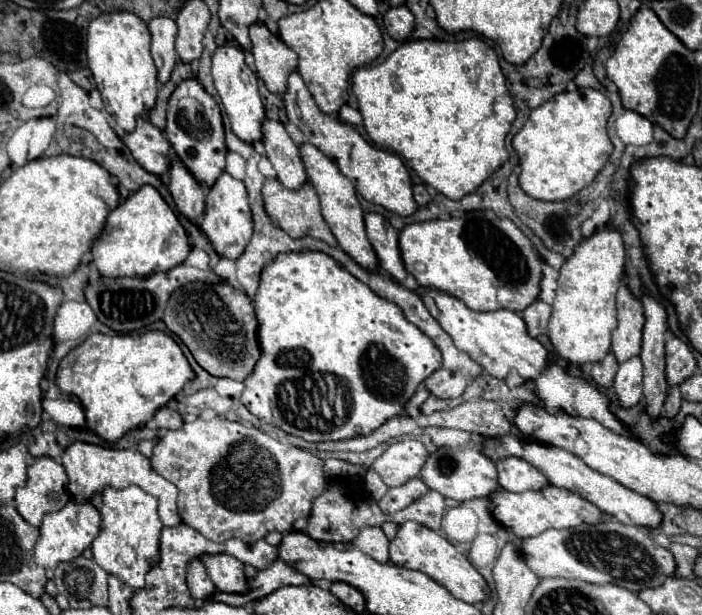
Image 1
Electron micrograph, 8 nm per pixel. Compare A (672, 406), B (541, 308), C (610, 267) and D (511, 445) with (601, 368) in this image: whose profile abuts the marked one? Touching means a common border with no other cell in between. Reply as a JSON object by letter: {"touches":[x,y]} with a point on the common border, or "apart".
{"A":"apart","B":"apart","C":{"touches":[600,360]},"D":"apart"}

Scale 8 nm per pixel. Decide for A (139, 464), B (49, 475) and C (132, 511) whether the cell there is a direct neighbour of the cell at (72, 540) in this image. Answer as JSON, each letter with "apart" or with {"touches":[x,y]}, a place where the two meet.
{"A":{"touches":[79,501]},"B":{"touches":[53,511]},"C":{"touches":[99,529]}}

